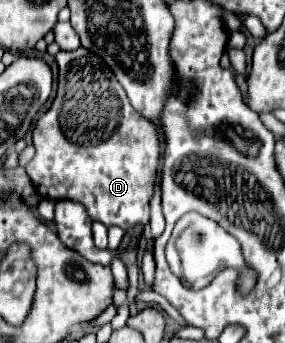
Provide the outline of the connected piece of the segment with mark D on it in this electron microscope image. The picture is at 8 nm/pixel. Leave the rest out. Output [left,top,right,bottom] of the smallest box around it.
[26,47,160,231]

